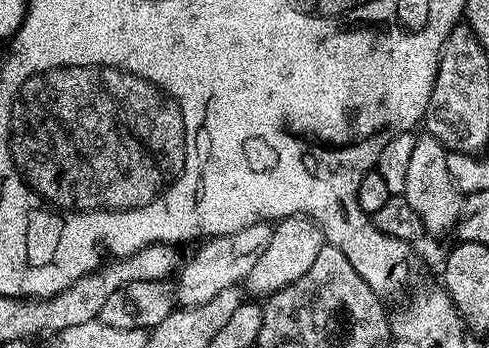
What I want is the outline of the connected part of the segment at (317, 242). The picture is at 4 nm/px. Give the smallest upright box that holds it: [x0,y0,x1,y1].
[244,216,326,298]

